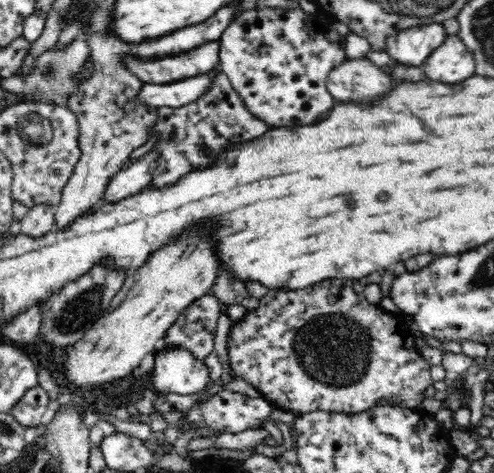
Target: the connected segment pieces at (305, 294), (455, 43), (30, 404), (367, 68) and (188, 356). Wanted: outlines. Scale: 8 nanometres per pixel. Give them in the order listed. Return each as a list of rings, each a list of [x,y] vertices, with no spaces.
[[[334,278],[334,280],[322,280],[322,282],[312,284],[311,287],[298,290],[269,289],[264,296],[259,298],[258,308],[247,312],[241,321],[232,326],[230,336],[228,336],[227,354],[233,373],[251,384],[264,400],[270,402],[278,410],[293,412],[295,416],[319,411],[355,415],[373,408],[380,398],[398,401],[397,406],[402,408],[415,410],[419,407],[424,400],[420,393],[429,386],[433,386],[430,374],[431,365],[421,355],[420,345],[412,329],[406,324],[406,319],[401,319],[397,315],[384,310],[381,306],[368,303],[368,300],[364,297],[364,287],[362,284],[358,284],[358,280]]]
[[[448,35],[420,69],[430,80],[456,84],[474,76],[474,58],[458,35]]]
[[[36,386],[24,394],[24,398],[11,408],[14,421],[24,428],[34,428],[42,424],[42,418],[48,410],[50,398],[48,392]]]
[[[357,58],[332,68],[324,85],[336,101],[372,102],[390,92],[395,83],[385,67],[376,66],[366,58]]]
[[[170,348],[170,350],[164,350],[162,354],[158,354],[155,360],[156,368],[153,370],[151,382],[152,386],[156,387],[161,394],[198,395],[209,384],[212,384],[210,372],[205,362],[195,358],[188,350]]]

